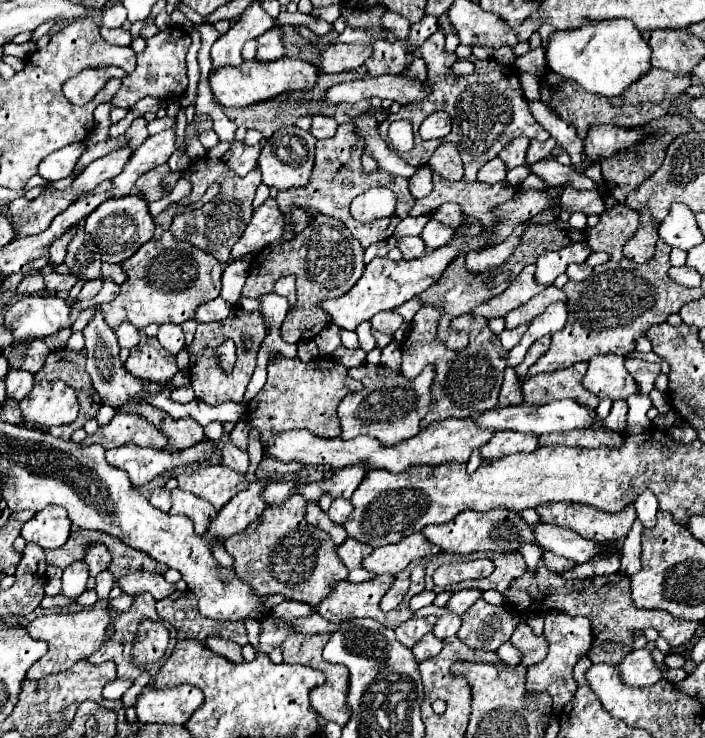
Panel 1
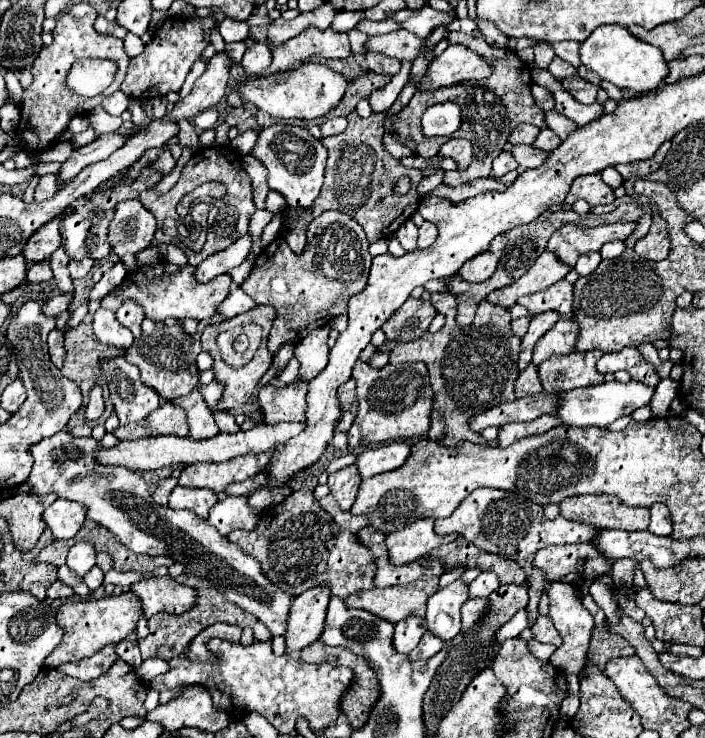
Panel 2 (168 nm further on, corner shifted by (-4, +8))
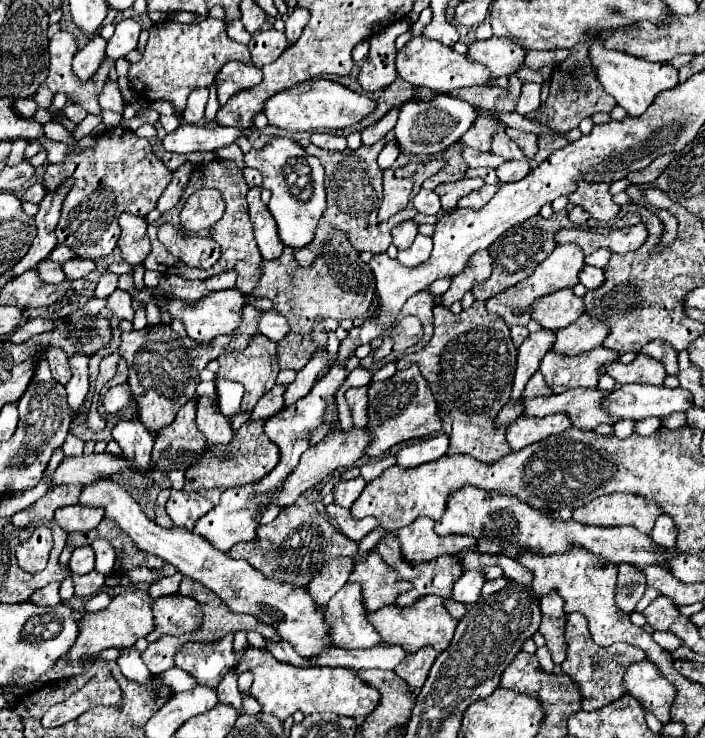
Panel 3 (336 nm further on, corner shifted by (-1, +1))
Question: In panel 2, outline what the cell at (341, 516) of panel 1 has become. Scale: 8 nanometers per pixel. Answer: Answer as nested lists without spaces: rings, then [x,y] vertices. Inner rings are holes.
[[[346,466],[334,474],[328,476],[328,486],[330,486],[330,494],[336,498],[340,510],[350,510],[354,500],[356,500],[356,492],[358,492],[358,484],[360,484],[360,474],[356,466]]]

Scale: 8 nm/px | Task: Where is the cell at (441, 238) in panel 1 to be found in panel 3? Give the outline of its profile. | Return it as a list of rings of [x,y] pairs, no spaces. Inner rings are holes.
[[[417,235],[415,243],[413,243],[409,249],[403,249],[403,251],[397,253],[397,261],[399,261],[401,265],[405,265],[405,267],[417,267],[417,265],[421,265],[425,259],[429,259],[431,247],[433,247],[431,237]]]

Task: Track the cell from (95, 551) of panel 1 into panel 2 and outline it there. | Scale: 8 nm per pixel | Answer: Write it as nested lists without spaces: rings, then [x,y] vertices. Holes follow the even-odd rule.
[[[94,566],[82,580],[84,580],[84,584],[86,584],[88,588],[96,590],[96,588],[102,584],[102,578],[104,578],[104,572],[102,572],[98,566]]]

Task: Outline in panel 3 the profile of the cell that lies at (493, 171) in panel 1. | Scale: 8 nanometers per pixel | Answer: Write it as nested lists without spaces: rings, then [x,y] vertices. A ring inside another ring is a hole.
[[[519,159],[519,161],[507,161],[501,167],[497,167],[497,179],[501,183],[505,181],[519,181],[521,177],[525,177],[531,171],[531,161],[527,159]]]

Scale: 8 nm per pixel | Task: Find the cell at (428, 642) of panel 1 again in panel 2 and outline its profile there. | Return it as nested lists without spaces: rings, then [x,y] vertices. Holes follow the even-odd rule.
[[[426,632],[420,640],[420,644],[408,654],[412,660],[428,660],[432,658],[434,654],[438,654],[442,650],[442,640],[438,636],[434,636],[432,632]]]

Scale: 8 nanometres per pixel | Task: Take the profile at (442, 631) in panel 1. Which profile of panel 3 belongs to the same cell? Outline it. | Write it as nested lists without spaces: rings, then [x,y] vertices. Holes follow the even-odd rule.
[[[471,569],[465,571],[465,575],[455,583],[453,587],[453,601],[461,601],[461,603],[475,603],[481,595],[481,587],[485,583],[485,573],[483,569]]]

